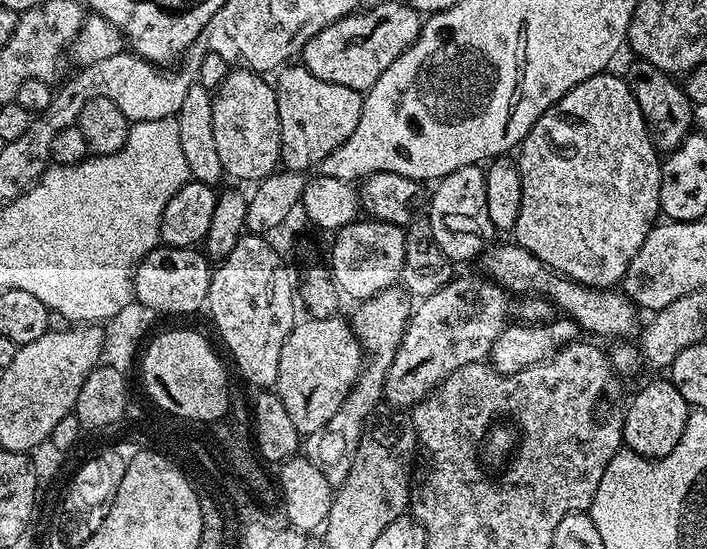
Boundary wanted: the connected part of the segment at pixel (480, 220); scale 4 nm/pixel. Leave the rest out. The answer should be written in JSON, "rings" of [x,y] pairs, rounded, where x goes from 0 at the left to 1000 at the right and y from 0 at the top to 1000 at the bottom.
{"rings":[[[679,299],[653,302],[636,317],[631,317],[620,330],[615,330],[611,350],[611,366],[605,372],[603,399],[608,404],[608,419],[614,419],[614,441],[625,448],[625,463],[631,463],[641,477],[649,474],[668,474],[683,468],[692,450],[690,435],[699,428],[699,417],[693,404],[693,388],[687,384],[687,324],[685,306]]]}

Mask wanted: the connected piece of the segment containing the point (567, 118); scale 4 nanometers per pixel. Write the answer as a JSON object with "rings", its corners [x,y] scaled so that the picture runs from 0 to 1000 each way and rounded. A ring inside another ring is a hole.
{"rings":[[[856,128],[847,138],[829,142],[829,149],[806,162],[784,195],[772,199],[765,208],[761,222],[755,222],[755,230],[733,266],[733,279],[736,277],[733,297],[738,317],[738,383],[733,383],[733,404],[727,417],[728,443],[750,455],[750,463],[755,463],[755,470],[765,474],[775,488],[836,525],[866,525],[881,512],[888,499],[888,486],[897,463],[908,455],[908,441],[914,441],[914,426],[919,426],[919,419],[928,413],[931,395],[935,392],[931,361],[935,286],[922,262],[917,231],[908,215],[908,200],[894,169],[893,151],[881,137],[864,138],[863,133],[864,129]]]}

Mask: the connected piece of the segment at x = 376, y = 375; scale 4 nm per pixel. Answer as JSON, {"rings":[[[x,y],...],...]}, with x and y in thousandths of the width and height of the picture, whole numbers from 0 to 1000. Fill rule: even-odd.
{"rings":[[[556,521],[540,528],[529,543],[513,548],[505,561],[509,563],[495,576],[495,588],[509,617],[511,634],[515,636],[516,658],[509,687],[501,696],[495,718],[489,718],[484,740],[478,740],[472,761],[467,761],[467,769],[461,769],[455,783],[434,789],[427,801],[430,836],[444,842],[444,849],[450,849],[455,863],[461,863],[461,878],[471,885],[489,878],[489,863],[495,863],[495,849],[501,849],[504,821],[509,818],[509,801],[516,791],[518,774],[528,763],[526,749],[543,729],[543,690],[571,614],[584,556],[570,523]]]}

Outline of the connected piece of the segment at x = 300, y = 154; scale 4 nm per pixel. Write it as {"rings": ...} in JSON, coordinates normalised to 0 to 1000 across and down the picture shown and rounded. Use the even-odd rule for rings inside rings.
{"rings":[[[419,113],[395,126],[390,142],[388,158],[396,224],[396,299],[423,315],[429,315],[430,306],[446,308],[461,281],[472,281],[472,273],[478,273],[478,266],[501,244],[501,230],[506,230],[506,215],[512,208],[515,177],[495,164],[495,157],[478,157],[438,135],[434,124]]]}

